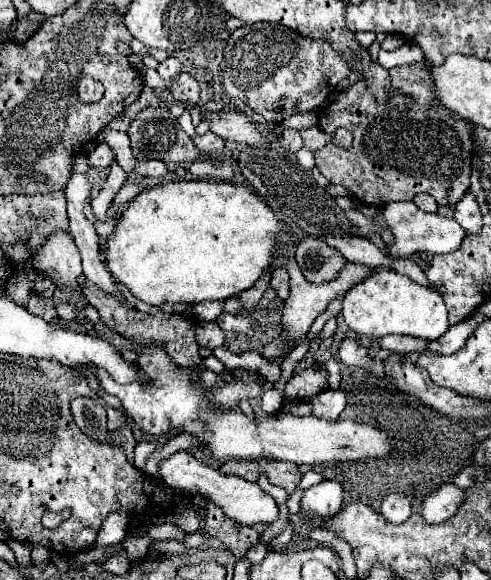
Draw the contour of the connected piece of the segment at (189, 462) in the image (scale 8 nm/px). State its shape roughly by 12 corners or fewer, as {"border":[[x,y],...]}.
{"border":[[178,451],[158,465],[166,487],[200,493],[242,525],[278,505],[256,483]]}

